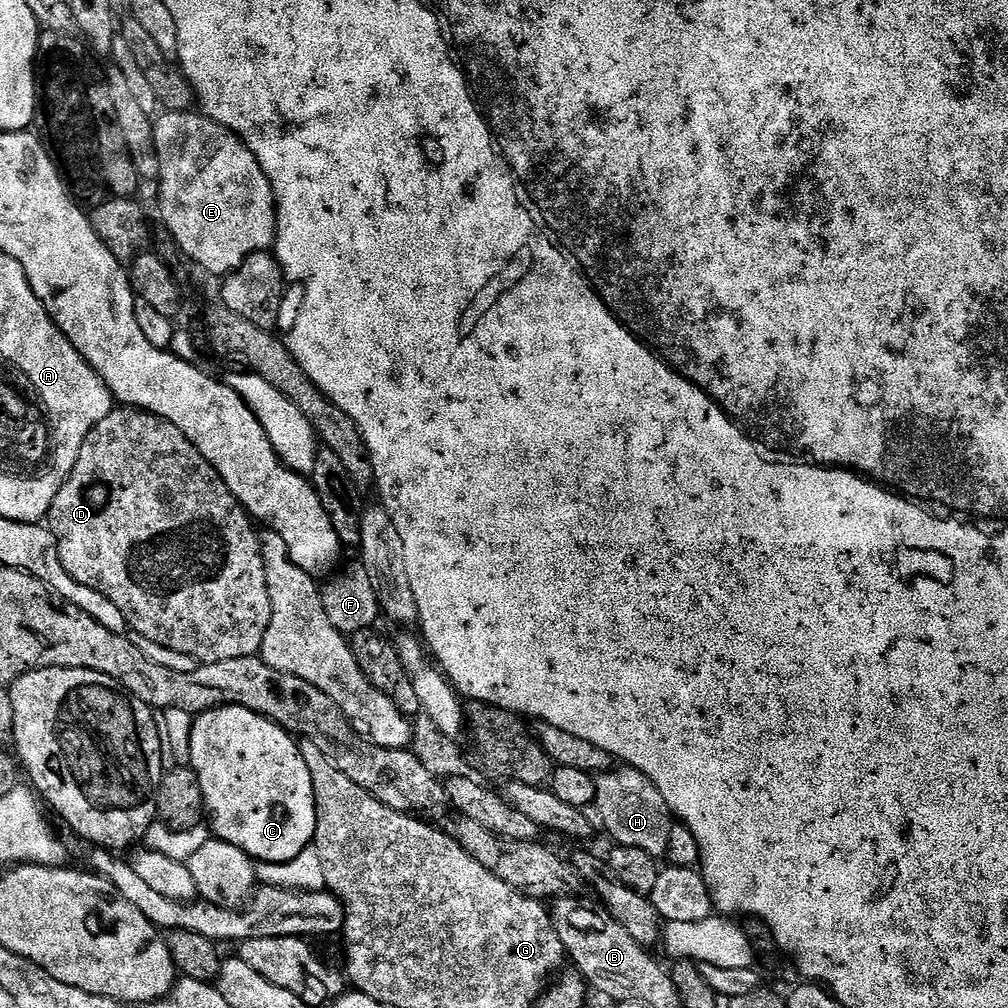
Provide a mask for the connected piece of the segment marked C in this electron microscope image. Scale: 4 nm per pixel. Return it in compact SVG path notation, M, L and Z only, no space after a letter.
M227 704L193 719L190 758L191 771L195 772L202 790L206 820L215 839L238 846L238 850L261 864L288 863L315 841L314 782L310 782L310 770L306 770L306 758L302 758L299 743L285 728L279 728L254 710Z

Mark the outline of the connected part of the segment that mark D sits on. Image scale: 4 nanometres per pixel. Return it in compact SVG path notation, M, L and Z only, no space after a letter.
M113 407L112 413L102 418L102 422L98 422L98 426L94 426L90 434L84 437L82 450L74 462L74 470L54 498L46 517L46 524L54 544L56 540L56 552L60 555L61 566L82 587L105 596L120 611L121 618L129 624L127 627L131 631L150 638L158 646L181 651L182 654L190 655L197 662L205 664L222 662L226 658L257 655L265 632L269 629L268 615L272 611L259 533L257 529L254 530L255 525L243 506L236 501L234 494L230 494L226 482L222 482L218 470L214 470L214 466L210 466L210 462L202 458L202 454L193 446L190 438L186 438L186 434L182 434L178 426L166 422L166 418L156 416L153 412L144 412L141 408Z

